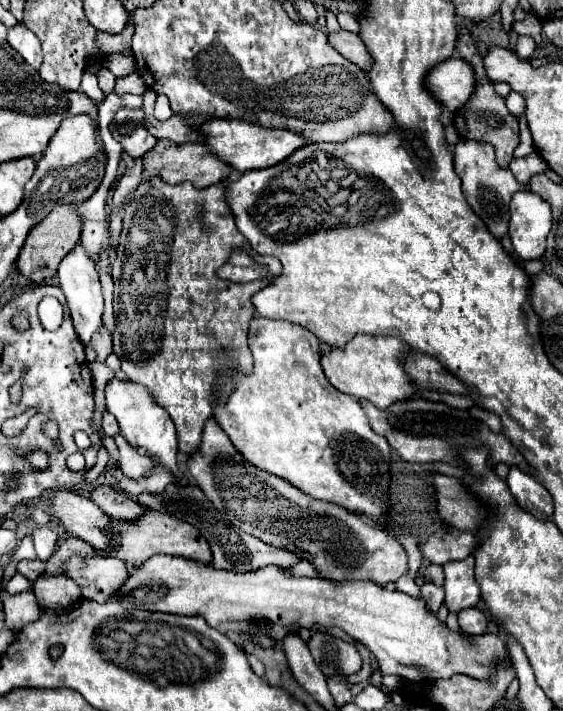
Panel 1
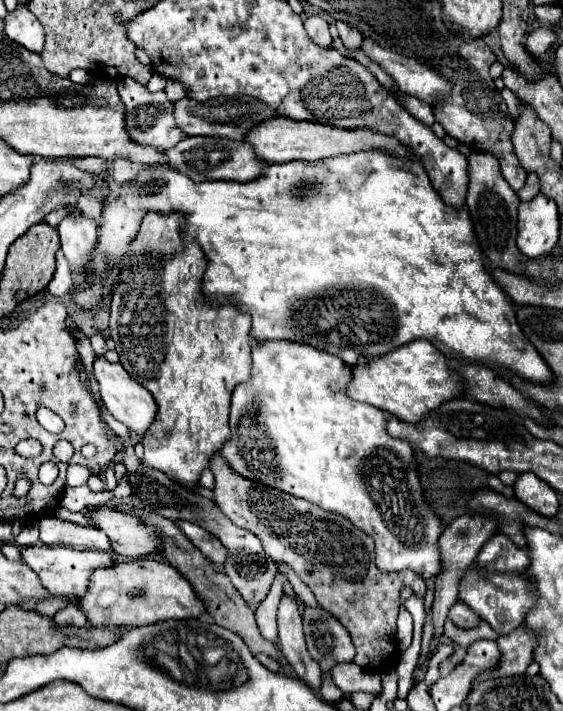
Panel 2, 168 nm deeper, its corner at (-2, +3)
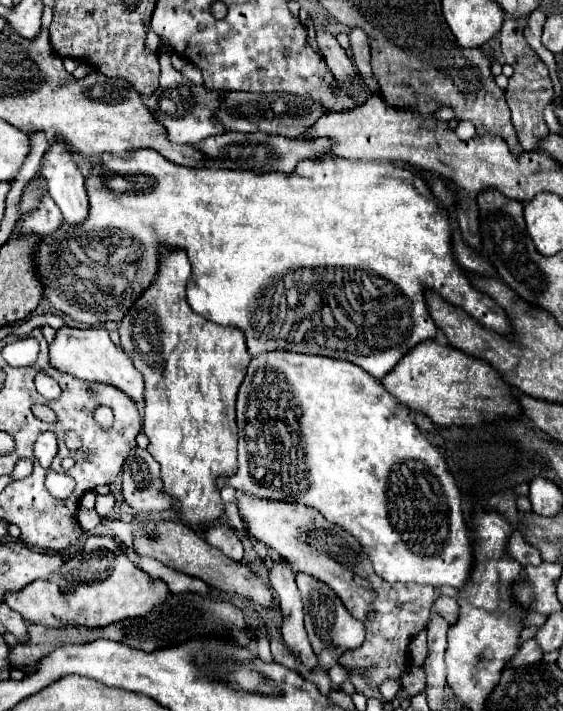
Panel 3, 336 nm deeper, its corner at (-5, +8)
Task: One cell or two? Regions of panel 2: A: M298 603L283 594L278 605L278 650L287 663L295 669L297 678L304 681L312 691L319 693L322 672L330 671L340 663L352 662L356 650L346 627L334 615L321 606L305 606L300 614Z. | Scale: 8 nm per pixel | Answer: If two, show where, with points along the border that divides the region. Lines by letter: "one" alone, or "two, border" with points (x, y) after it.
A: two, border (302, 614), (301, 626), (306, 649), (322, 671)

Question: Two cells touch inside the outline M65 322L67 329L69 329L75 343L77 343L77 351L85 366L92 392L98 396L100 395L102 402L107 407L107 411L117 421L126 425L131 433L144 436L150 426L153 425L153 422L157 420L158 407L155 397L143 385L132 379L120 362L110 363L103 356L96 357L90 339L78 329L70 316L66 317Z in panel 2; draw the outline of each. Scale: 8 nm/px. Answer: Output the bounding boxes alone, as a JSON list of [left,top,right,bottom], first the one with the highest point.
[[65,316,99,396],[92,356,158,436]]

